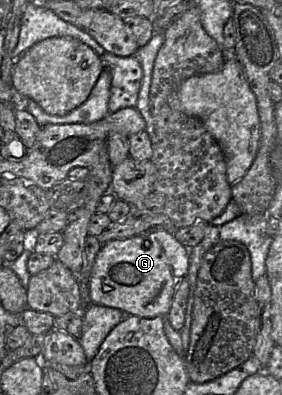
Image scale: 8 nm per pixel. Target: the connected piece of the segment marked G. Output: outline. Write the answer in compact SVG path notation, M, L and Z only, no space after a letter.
M161 230L112 240L102 245L92 267L89 295L93 304L117 308L141 318L167 317L175 290L187 275L191 248Z

